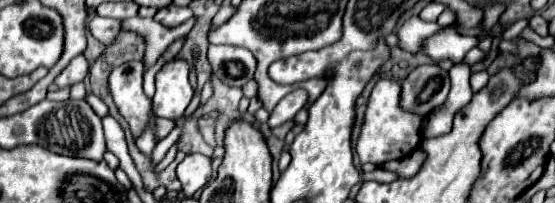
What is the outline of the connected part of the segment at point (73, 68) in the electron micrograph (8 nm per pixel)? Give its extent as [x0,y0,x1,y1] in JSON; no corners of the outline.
[56,55,88,87]

